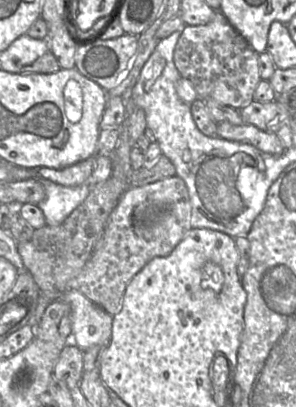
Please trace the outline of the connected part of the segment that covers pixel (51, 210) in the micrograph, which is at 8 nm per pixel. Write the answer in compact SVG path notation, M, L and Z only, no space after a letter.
M40 180L45 189L45 198L38 206L43 211L46 224L61 224L89 195L88 180L78 186L65 187L48 180Z

